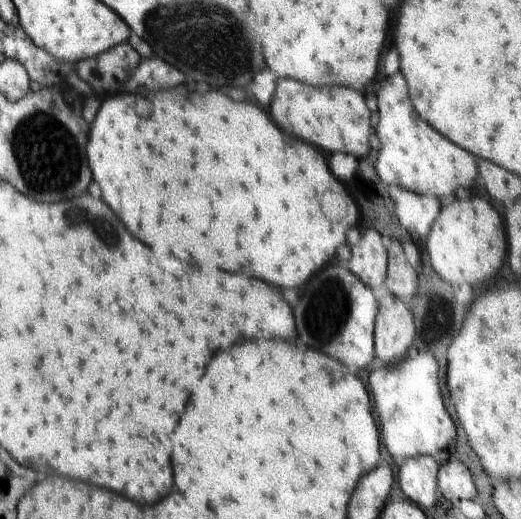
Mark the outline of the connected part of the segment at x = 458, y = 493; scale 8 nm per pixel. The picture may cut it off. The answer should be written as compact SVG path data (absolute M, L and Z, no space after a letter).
M448 461L446 465L440 466L437 471L437 486L442 491L441 495L452 499L453 503L473 500L476 495L476 485L464 463Z

